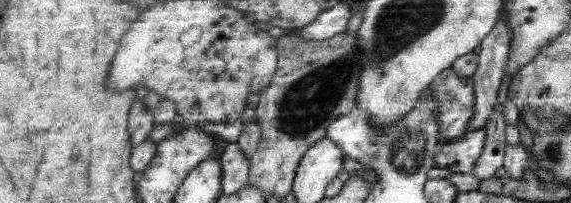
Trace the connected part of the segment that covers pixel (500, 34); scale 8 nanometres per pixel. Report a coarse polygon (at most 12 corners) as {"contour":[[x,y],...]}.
{"contour":[[499,17],[472,74],[475,118],[485,126],[510,54],[511,27]]}

